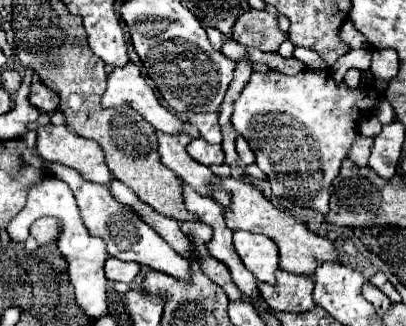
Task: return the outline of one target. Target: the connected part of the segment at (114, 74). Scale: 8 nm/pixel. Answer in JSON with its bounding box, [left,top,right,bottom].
[102,62,186,134]

